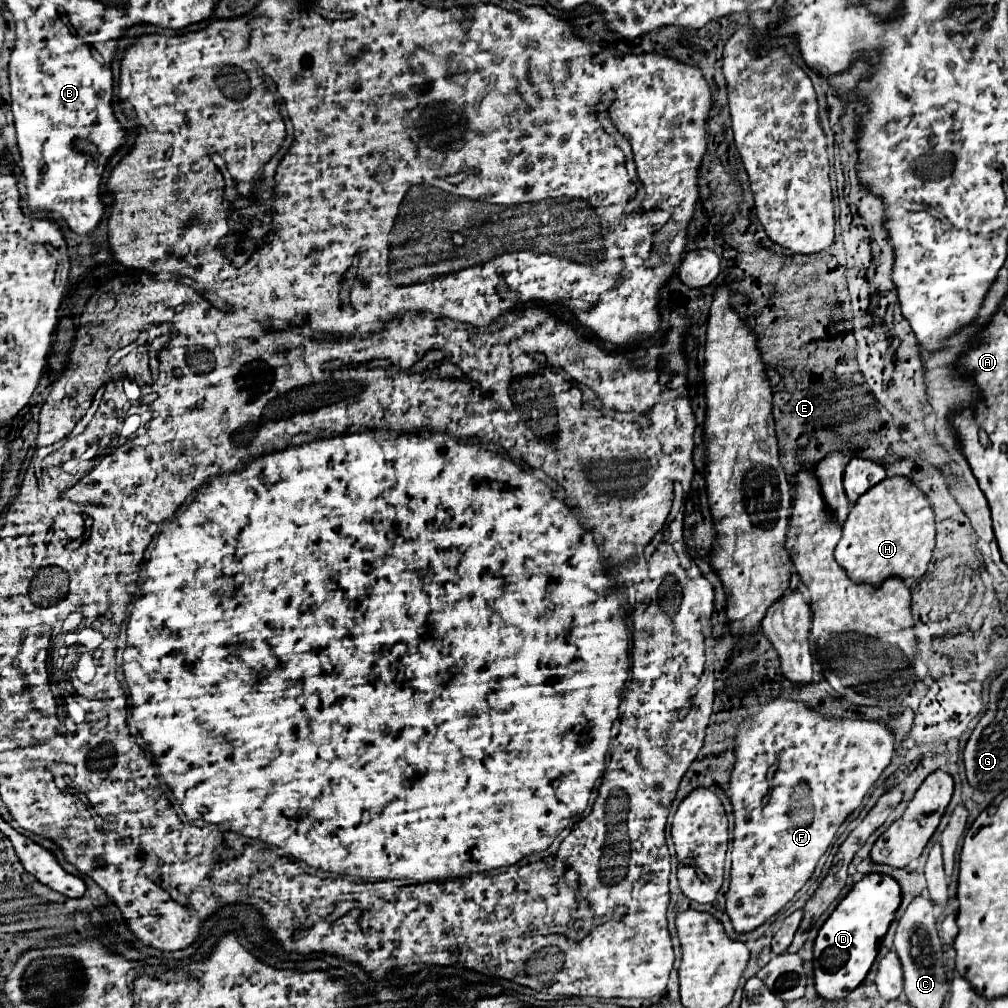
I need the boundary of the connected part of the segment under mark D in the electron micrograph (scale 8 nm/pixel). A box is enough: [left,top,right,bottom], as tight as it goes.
[815,874,901,1000]

